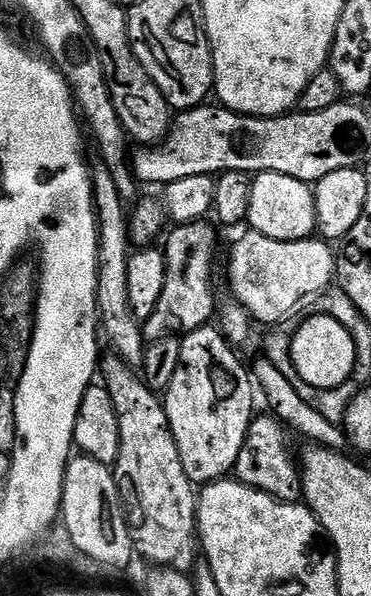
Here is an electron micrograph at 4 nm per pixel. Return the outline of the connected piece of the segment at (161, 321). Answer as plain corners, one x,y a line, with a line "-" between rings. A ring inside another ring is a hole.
198,222
174,227
169,241
163,244
165,285
151,318
144,321
143,333
146,341
177,338
210,323
213,292
209,289
209,267
213,264
213,232
207,225
208,223

